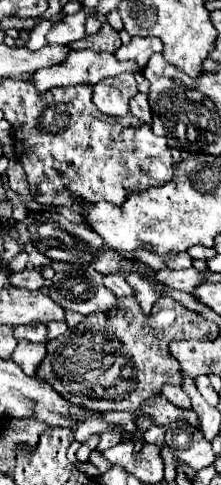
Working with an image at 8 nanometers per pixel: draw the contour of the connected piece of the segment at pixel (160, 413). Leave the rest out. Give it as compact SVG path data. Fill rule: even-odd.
M156 394L154 398L150 398L150 400L144 404L142 412L144 412L146 416L152 416L152 418L156 420L156 424L160 424L160 426L164 426L164 428L168 428L168 424L170 424L172 420L180 420L180 418L182 418L182 420L188 420L190 424L194 424L196 428L200 428L198 416L196 416L194 410L180 410L180 408L172 406L162 394Z

